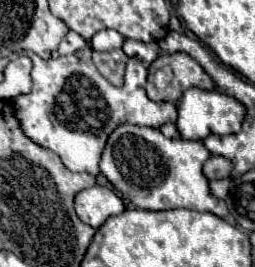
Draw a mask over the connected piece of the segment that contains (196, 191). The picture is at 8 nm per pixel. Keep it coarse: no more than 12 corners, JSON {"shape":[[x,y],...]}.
{"shape":[[119,125],[101,173],[139,209],[227,217],[201,141]]}

